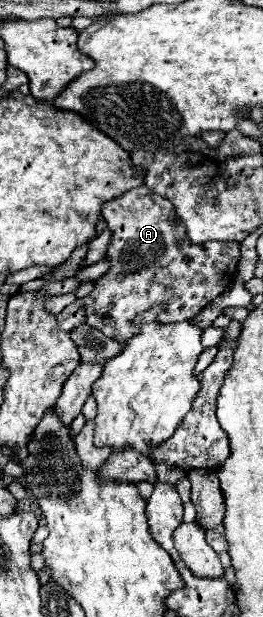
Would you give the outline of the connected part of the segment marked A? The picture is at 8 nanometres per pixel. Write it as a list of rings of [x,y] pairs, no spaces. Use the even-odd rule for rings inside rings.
[[[145,185],[105,203],[103,219],[113,233],[105,255],[111,267],[95,281],[93,291],[85,299],[75,299],[75,303],[59,313],[61,329],[71,331],[87,323],[107,337],[127,341],[141,331],[135,317],[153,305],[165,305],[159,317],[163,325],[169,321],[187,321],[219,297],[233,283],[231,279],[235,279],[235,267],[241,257],[239,243],[207,241],[193,245],[185,237],[185,229],[177,225],[177,217],[173,217],[173,203],[151,193]]]

